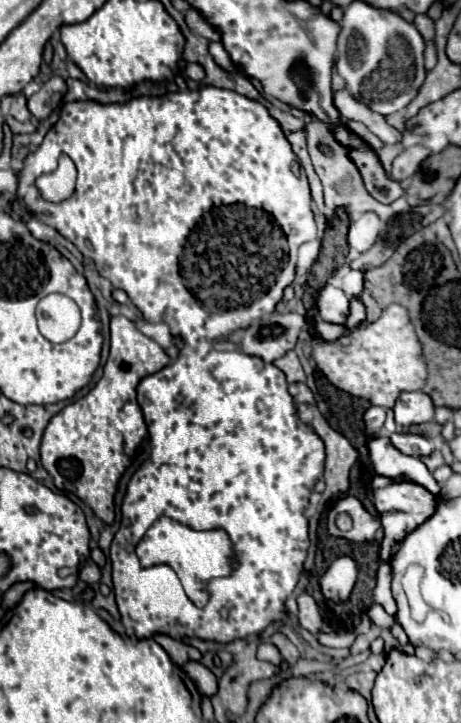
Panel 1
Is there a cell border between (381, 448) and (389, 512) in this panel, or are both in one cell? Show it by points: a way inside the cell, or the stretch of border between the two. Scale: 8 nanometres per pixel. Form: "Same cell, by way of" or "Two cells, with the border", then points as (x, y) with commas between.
Two cells, with the border (375, 474), (391, 477), (395, 480), (402, 478), (410, 480), (411, 482), (418, 483), (418, 485), (422, 485), (422, 487), (425, 487), (438, 497)

